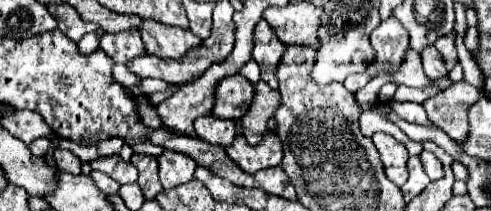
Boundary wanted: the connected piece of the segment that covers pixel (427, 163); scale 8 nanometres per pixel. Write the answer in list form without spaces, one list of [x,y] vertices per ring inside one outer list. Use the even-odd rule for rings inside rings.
[[[421,152],[421,162],[423,162],[423,168],[425,168],[425,172],[427,172],[427,176],[431,180],[443,178],[443,164],[441,164],[441,160],[435,154]]]

